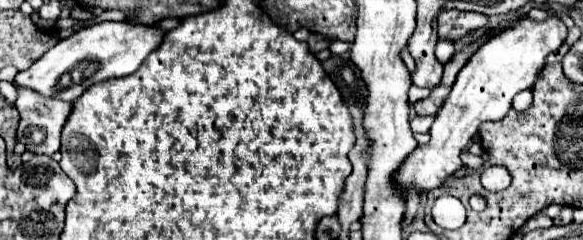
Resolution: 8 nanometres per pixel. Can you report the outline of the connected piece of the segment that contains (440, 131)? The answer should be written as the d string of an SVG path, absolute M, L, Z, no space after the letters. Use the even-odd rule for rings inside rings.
M522 17L510 29L504 29L488 39L460 69L456 83L430 129L430 143L418 145L416 151L412 151L412 155L408 155L408 159L400 165L400 171L396 171L396 187L402 193L432 191L438 189L446 177L458 171L462 167L460 153L472 141L480 123L498 121L510 111L514 95L534 85L538 71L544 67L546 55L564 43L566 31L566 25L558 19L538 23Z

